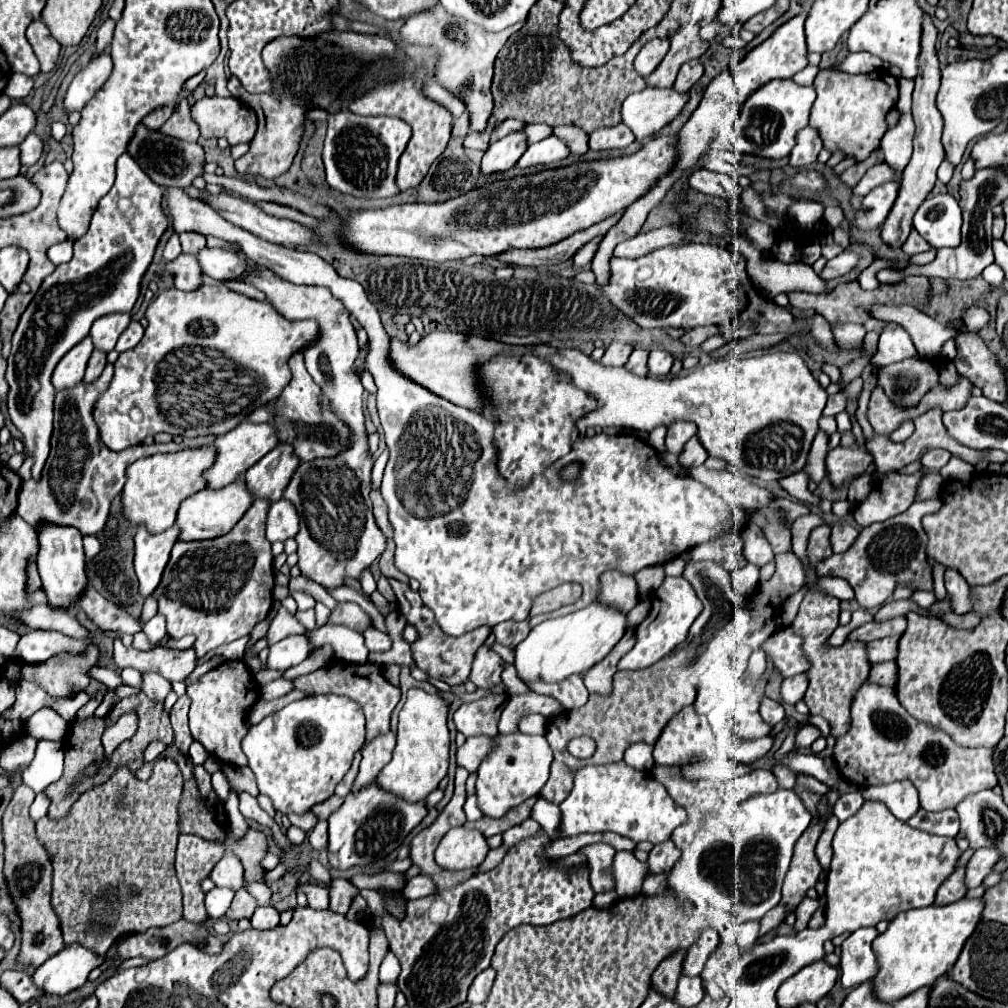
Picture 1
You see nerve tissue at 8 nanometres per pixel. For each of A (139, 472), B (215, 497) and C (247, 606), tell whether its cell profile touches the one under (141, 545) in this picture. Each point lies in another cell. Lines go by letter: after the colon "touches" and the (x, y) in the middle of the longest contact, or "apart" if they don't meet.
A: touches (152, 533)
B: touches (178, 531)
C: touches (164, 568)

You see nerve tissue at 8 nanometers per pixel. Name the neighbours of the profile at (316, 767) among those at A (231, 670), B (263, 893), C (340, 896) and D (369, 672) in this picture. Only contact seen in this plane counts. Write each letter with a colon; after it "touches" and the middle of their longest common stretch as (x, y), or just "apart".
A: touches (242, 749)
B: apart
C: apart
D: touches (350, 698)

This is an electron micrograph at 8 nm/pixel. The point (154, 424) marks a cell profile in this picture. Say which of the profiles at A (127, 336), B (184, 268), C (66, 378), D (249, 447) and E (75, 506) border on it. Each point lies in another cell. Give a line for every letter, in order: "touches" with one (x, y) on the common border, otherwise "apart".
A: touches (136, 345)
B: touches (187, 290)
C: apart
D: touches (230, 429)
E: touches (97, 424)

